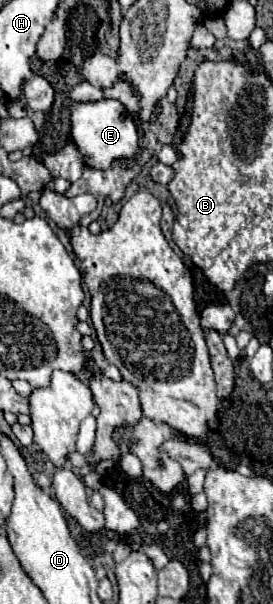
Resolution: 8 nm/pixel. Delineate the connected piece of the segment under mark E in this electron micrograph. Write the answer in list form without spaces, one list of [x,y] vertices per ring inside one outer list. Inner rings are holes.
[[[118,100],[72,104],[72,140],[82,152],[82,160],[94,168],[106,168],[118,156],[132,156],[138,150],[138,132],[132,116]]]

